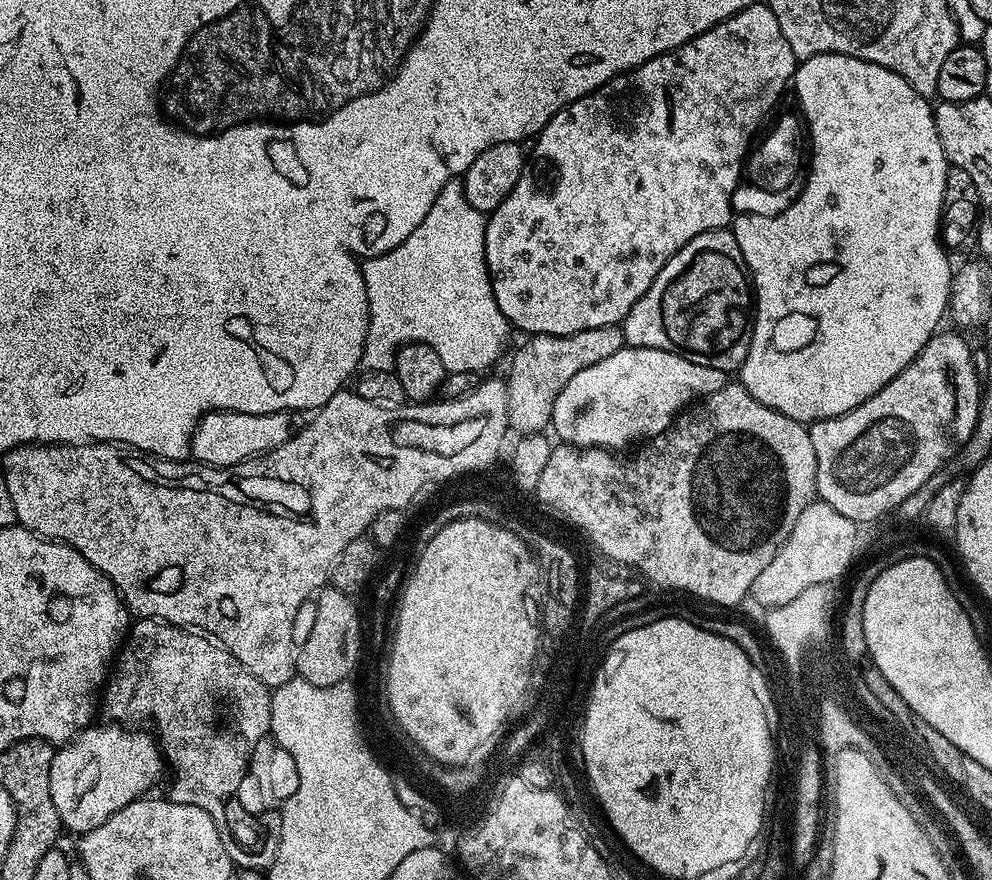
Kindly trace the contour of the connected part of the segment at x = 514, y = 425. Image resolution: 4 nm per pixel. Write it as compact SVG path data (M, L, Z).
M620 324L598 326L594 330L582 330L569 336L533 336L512 356L512 365L508 368L508 426L513 433L543 433L552 423L554 402L558 394L586 366L610 358L620 348L625 347L624 330Z

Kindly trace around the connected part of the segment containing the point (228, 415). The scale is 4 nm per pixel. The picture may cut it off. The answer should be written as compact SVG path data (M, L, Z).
M208 412L192 436L191 457L212 467L228 467L253 459L282 445L292 436L293 415L288 412L242 414L241 412Z

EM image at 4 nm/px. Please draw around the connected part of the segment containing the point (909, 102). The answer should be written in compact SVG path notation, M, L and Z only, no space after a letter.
M820 52L809 60L797 63L795 88L796 100L801 108L799 111L810 137L810 163L804 188L797 194L794 203L773 216L739 213L733 219L730 230L738 242L738 250L742 250L742 258L748 267L750 283L754 289L752 341L738 370L739 383L744 385L750 395L758 398L762 406L770 406L786 414L786 418L794 418L802 425L811 426L818 420L829 420L846 414L878 394L878 390L889 384L941 327L940 319L943 316L945 319L950 308L954 275L954 264L948 261L949 253L940 238L940 213L944 211L946 174L950 165L938 138L936 117L929 97L918 94L918 90L914 90L906 78L894 74L894 70L886 70L886 66L850 58L846 54Z

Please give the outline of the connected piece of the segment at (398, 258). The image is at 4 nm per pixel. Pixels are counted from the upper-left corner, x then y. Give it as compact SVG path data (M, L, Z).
M459 179L446 182L430 206L430 214L422 218L422 226L394 250L372 254L363 261L362 279L368 295L368 337L364 343L365 369L374 372L391 372L396 362L396 351L403 344L428 344L442 358L445 373L483 373L504 352L508 344L510 325L498 310L492 293L492 276L486 262L485 213L478 211L464 193Z

